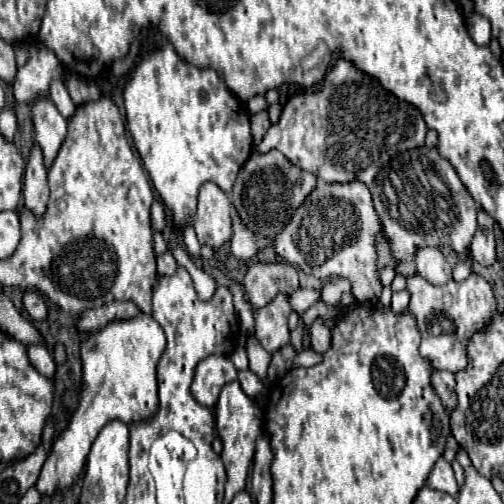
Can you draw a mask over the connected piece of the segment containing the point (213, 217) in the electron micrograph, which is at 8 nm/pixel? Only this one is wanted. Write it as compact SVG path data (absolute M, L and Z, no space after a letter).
M214 182L200 186L194 230L200 244L208 244L216 250L232 236L232 204Z

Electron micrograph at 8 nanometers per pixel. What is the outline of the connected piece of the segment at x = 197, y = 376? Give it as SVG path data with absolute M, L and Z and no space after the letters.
M208 356L198 362L192 380L192 396L206 408L212 408L220 396L220 390L236 380L236 368L228 356Z

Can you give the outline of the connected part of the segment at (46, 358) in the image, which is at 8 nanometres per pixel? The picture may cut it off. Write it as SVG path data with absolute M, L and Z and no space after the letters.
M28 346L28 354L30 354L30 360L40 374L44 374L46 378L52 378L56 374L54 358L46 350L46 346Z

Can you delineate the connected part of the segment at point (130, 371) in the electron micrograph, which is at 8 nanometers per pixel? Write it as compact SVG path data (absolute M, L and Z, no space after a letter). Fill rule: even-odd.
M144 314L130 320L114 320L82 342L82 386L78 406L66 428L54 440L52 450L42 466L36 482L40 494L52 496L58 490L70 488L78 480L86 464L88 450L104 424L110 420L120 420L130 426L138 420L150 420L150 416L158 412L156 364L164 352L164 346L166 336L160 324L152 316ZM92 346L96 346L96 350L92 350Z

